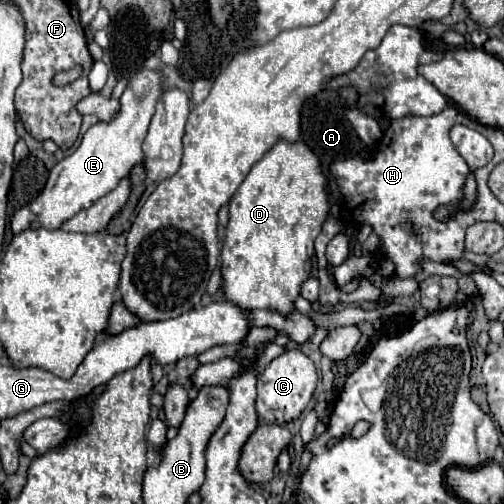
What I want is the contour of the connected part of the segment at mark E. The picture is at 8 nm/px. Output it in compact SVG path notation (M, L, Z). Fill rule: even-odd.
M153 70L137 72L135 78L131 78L127 90L121 96L121 110L117 118L109 124L99 122L91 126L85 132L79 148L53 166L45 190L29 206L18 209L10 218L13 234L19 234L29 228L61 228L63 222L73 218L73 214L87 210L89 206L93 206L93 202L111 192L117 186L117 182L131 172L135 164L145 160L141 146L149 128L149 120L155 114L157 98L161 94L161 78L163 74L157 74Z

